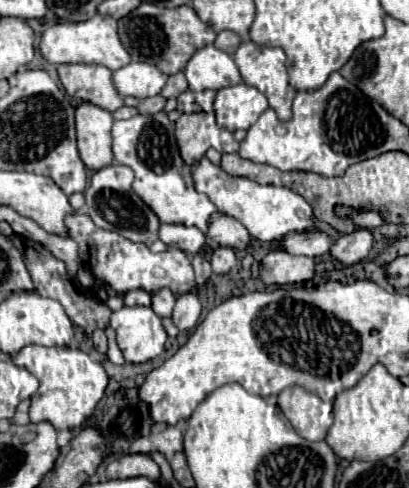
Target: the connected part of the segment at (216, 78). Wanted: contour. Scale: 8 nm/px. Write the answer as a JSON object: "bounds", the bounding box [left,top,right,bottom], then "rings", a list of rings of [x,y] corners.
{"bounds":[185,45,241,91],"rings":[[[213,45],[199,49],[185,67],[185,77],[191,91],[223,89],[241,83],[239,69],[231,55],[219,51]]]}

